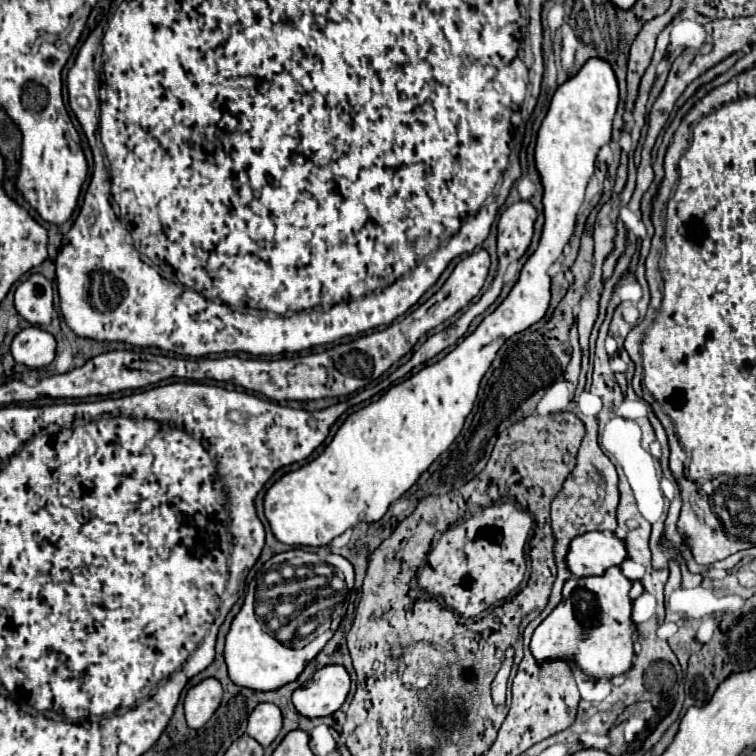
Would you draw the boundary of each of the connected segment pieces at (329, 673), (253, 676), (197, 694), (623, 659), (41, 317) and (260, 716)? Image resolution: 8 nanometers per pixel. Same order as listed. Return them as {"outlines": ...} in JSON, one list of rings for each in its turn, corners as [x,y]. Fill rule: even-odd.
{"outlines":[[[[343,666],[317,670],[307,686],[293,692],[293,706],[305,718],[323,718],[337,712],[349,694],[349,674]]],[[[247,598],[241,612],[233,620],[231,630],[227,634],[227,642],[225,642],[225,664],[229,670],[229,678],[233,684],[255,690],[255,692],[279,690],[285,684],[291,684],[299,678],[303,668],[323,650],[323,646],[329,642],[329,638],[331,638],[331,632],[317,636],[303,648],[285,646],[267,632],[265,624],[255,616],[251,600]]],[[[207,678],[185,696],[185,718],[189,728],[199,730],[207,724],[223,700],[223,688],[215,678]]],[[[609,568],[603,576],[589,576],[589,578],[579,578],[577,582],[575,580],[567,580],[565,586],[563,586],[563,602],[535,628],[533,632],[533,638],[531,638],[531,654],[537,662],[537,666],[543,666],[545,662],[553,662],[553,660],[563,660],[567,664],[573,664],[583,676],[591,678],[591,680],[613,680],[621,674],[627,674],[631,668],[633,668],[633,658],[635,658],[635,650],[633,650],[633,628],[631,628],[631,598],[629,598],[629,590],[631,590],[631,580],[625,578],[621,574],[621,568]]],[[[31,274],[15,290],[15,308],[29,322],[47,326],[53,316],[53,290],[43,274]]],[[[259,704],[251,716],[249,716],[249,724],[247,724],[247,734],[257,740],[263,748],[267,748],[281,732],[281,712],[279,708],[275,708],[275,704]]]]}

